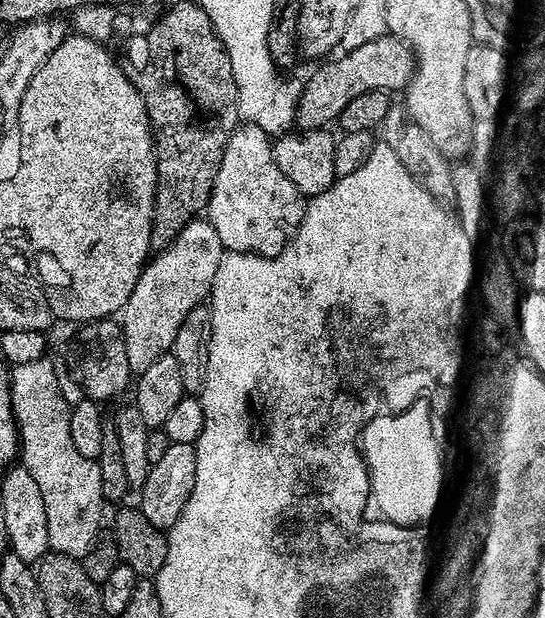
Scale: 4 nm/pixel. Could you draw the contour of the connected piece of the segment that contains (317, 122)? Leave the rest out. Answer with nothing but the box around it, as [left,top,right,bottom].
[294,33,414,132]

